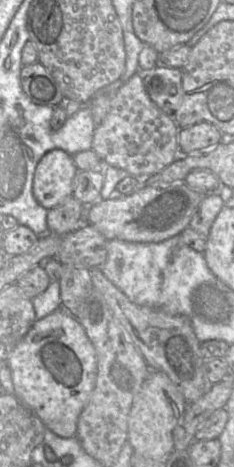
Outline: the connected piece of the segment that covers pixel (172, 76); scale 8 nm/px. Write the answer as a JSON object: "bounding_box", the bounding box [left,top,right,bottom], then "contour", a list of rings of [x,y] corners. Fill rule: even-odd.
{"bounding_box":[139,66,183,118],"contour":[[[155,66],[149,71],[139,72],[151,100],[173,118],[183,96],[181,69]]]}

